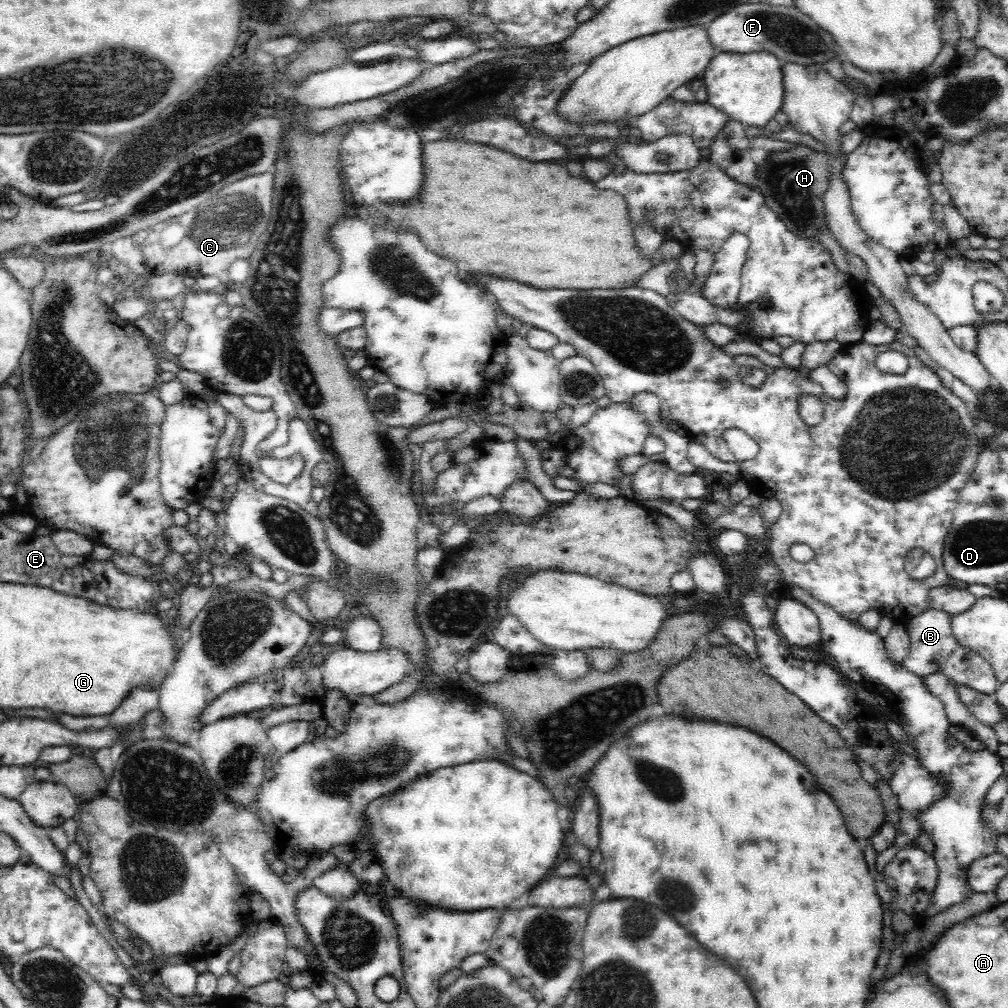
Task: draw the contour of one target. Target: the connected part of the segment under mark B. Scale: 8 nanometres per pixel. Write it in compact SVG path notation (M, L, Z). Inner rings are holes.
M926 609L924 612L909 618L906 622L910 636L910 654L906 656L904 668L914 672L924 672L924 662L936 662L942 671L954 684L975 690L984 696L995 697L999 684L991 664L978 653L962 648L951 630L950 614L939 610Z

